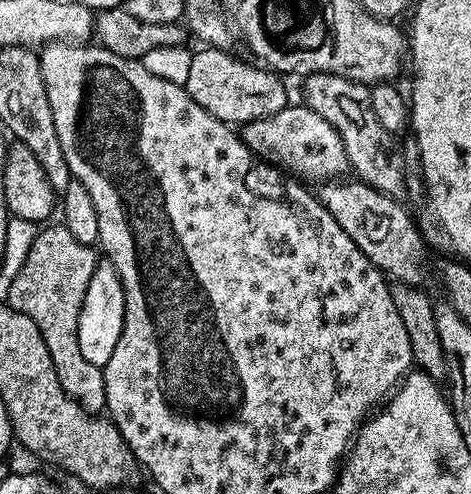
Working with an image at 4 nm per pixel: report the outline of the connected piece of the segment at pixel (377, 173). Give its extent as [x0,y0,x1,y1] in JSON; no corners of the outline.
[302,72,406,197]

